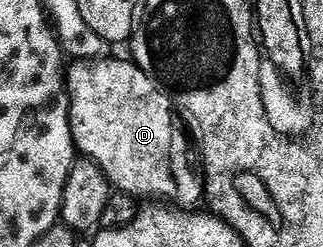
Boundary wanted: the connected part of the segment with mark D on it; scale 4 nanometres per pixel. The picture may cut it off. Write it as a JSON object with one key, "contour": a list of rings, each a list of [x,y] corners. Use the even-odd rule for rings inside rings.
{"contour":[[[111,58],[75,61],[66,68],[65,86],[67,96],[71,98],[71,136],[78,154],[92,159],[116,192],[130,197],[152,195],[155,198],[152,200],[179,209],[198,208],[195,206],[199,199],[201,203],[205,191],[200,176],[191,175],[191,159],[187,156],[189,139],[172,100],[134,62]]]}

